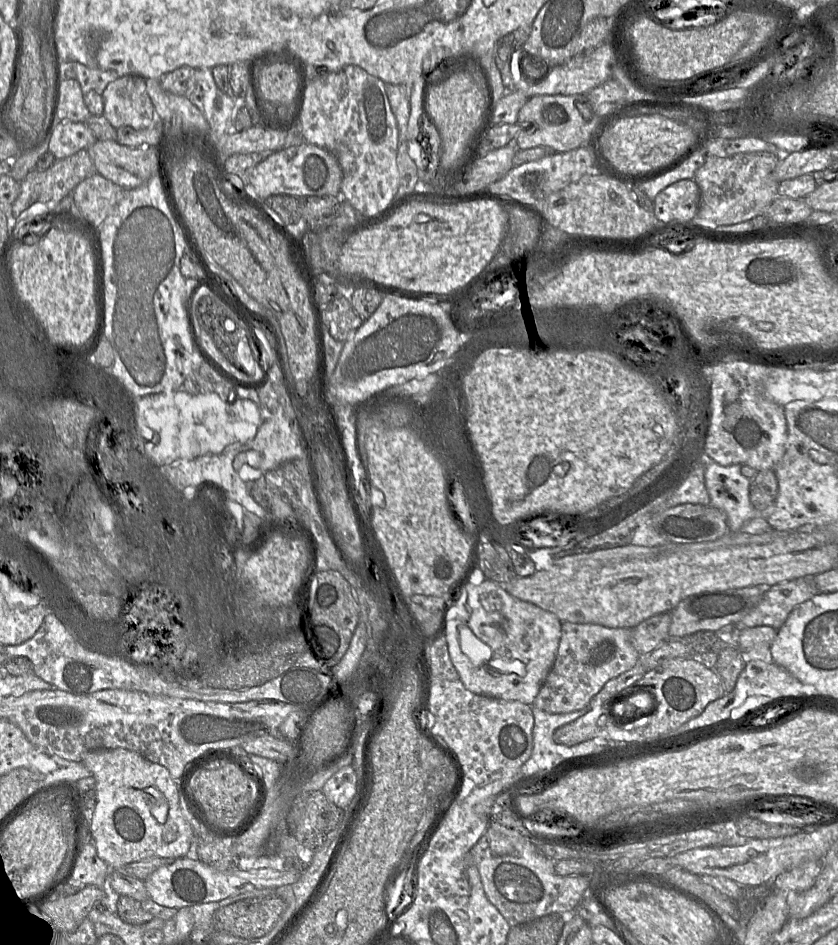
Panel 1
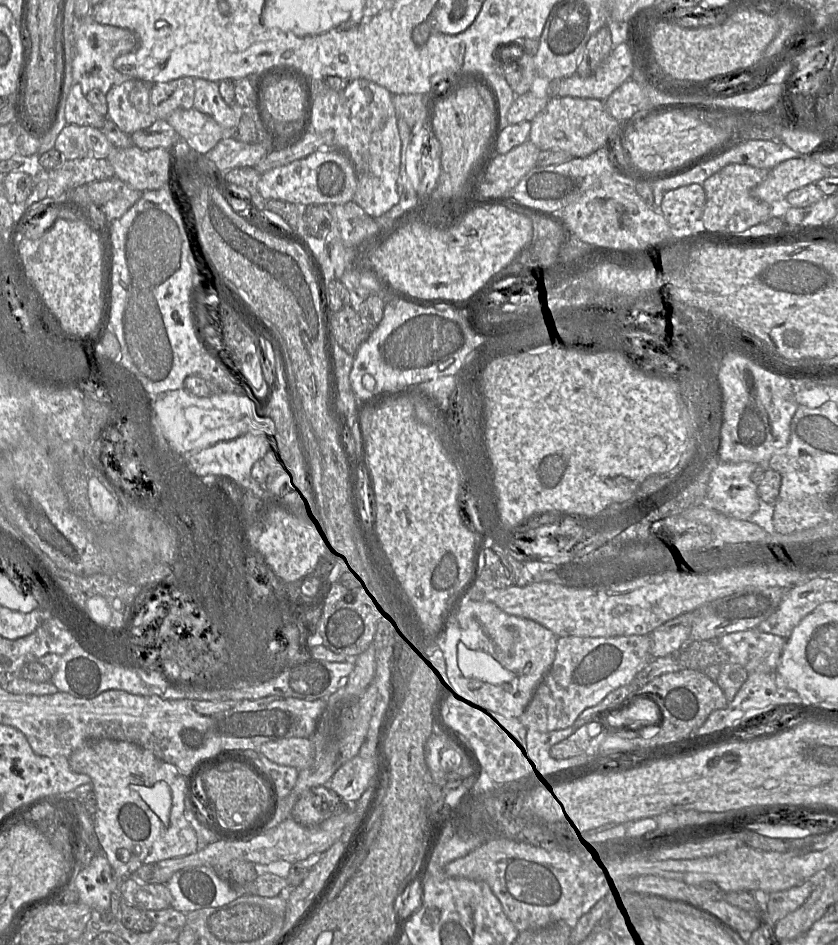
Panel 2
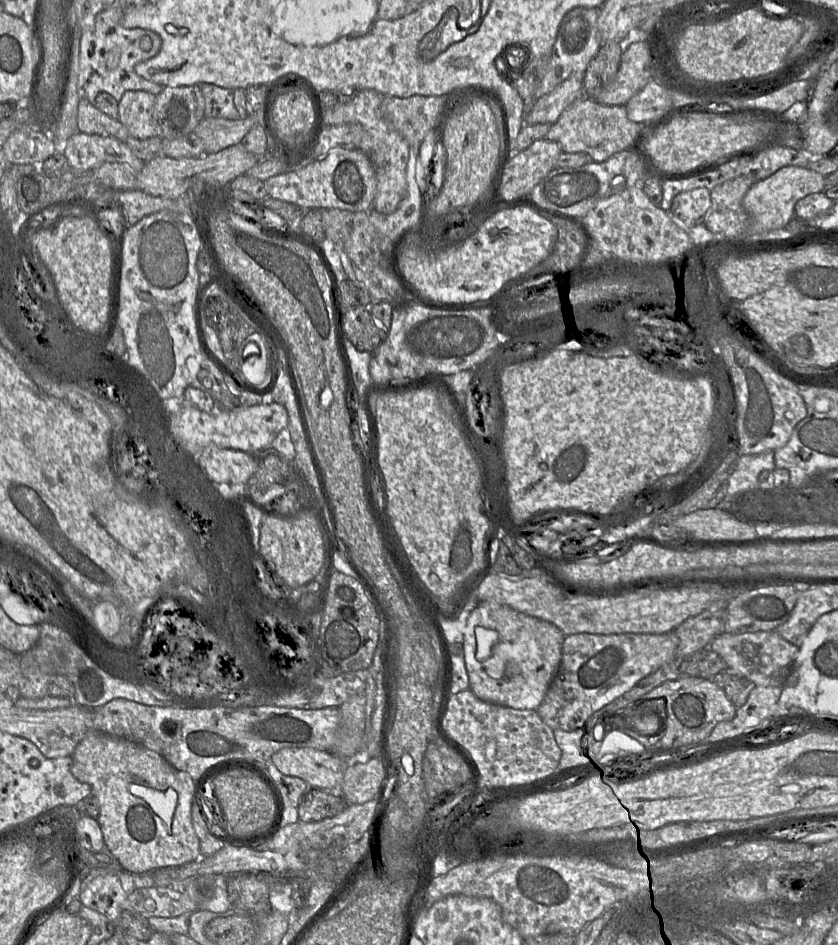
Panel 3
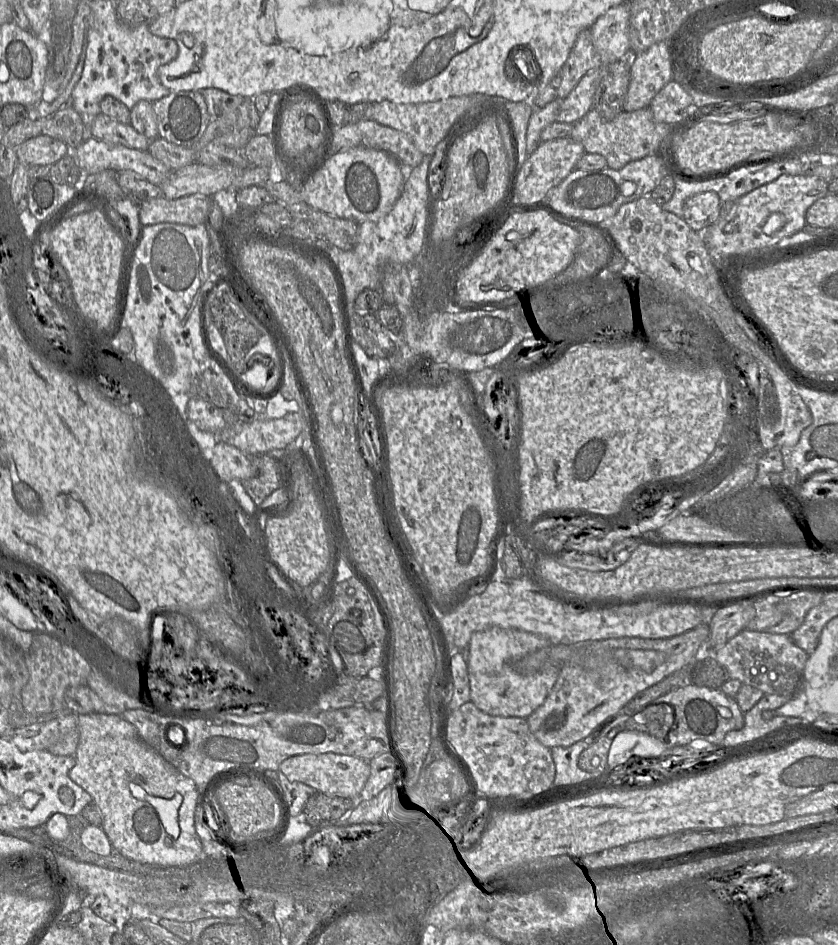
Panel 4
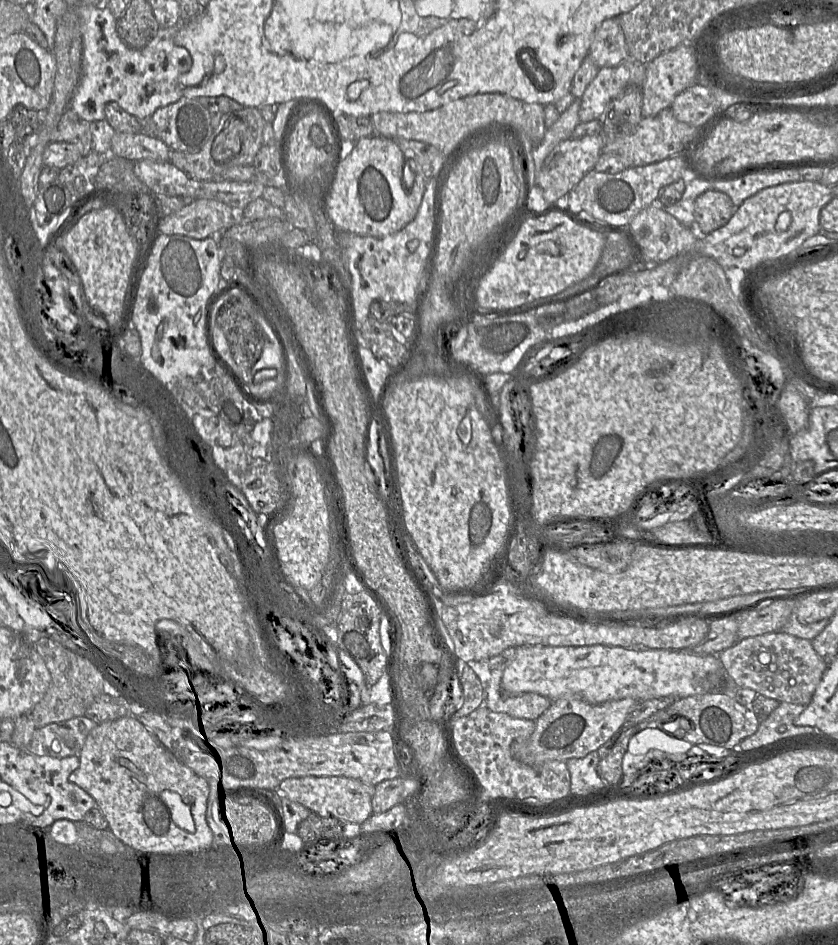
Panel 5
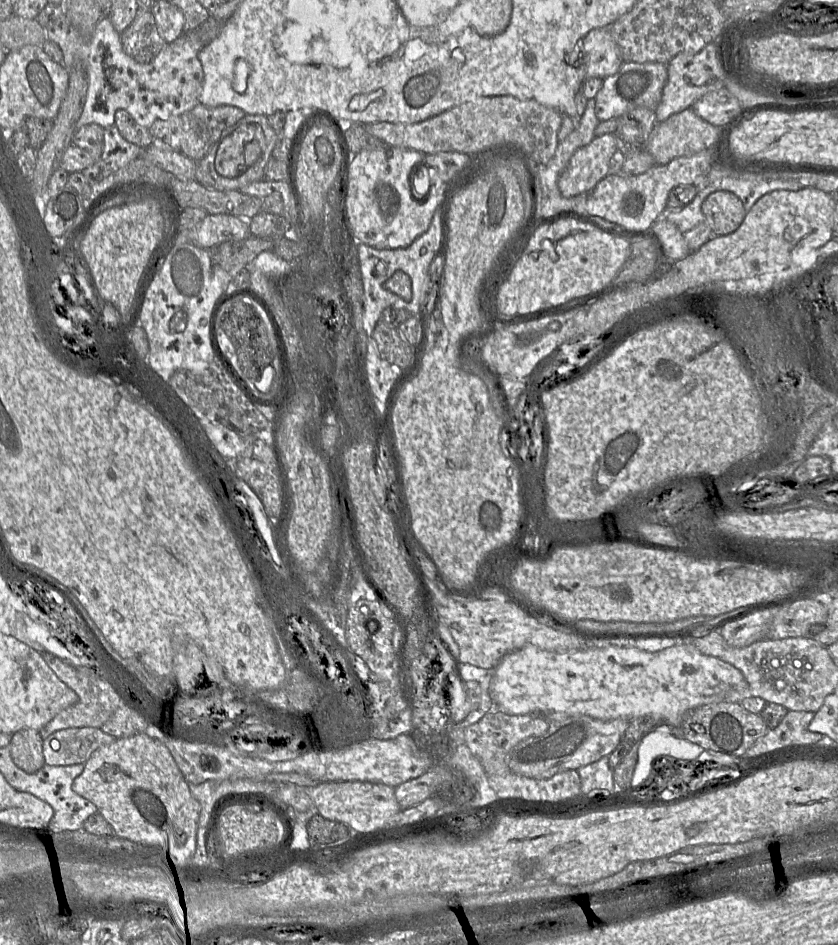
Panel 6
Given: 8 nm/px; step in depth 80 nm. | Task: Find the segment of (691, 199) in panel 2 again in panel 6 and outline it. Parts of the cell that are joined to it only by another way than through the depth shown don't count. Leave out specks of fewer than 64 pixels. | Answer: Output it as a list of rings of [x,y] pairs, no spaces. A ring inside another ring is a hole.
[[[715,191],[709,194],[701,208],[705,222],[716,235],[734,232],[747,213],[742,201],[729,191]]]

